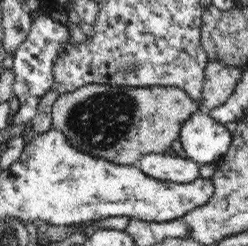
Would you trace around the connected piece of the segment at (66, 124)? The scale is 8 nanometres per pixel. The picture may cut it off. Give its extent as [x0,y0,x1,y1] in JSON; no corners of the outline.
[52,83,201,165]

